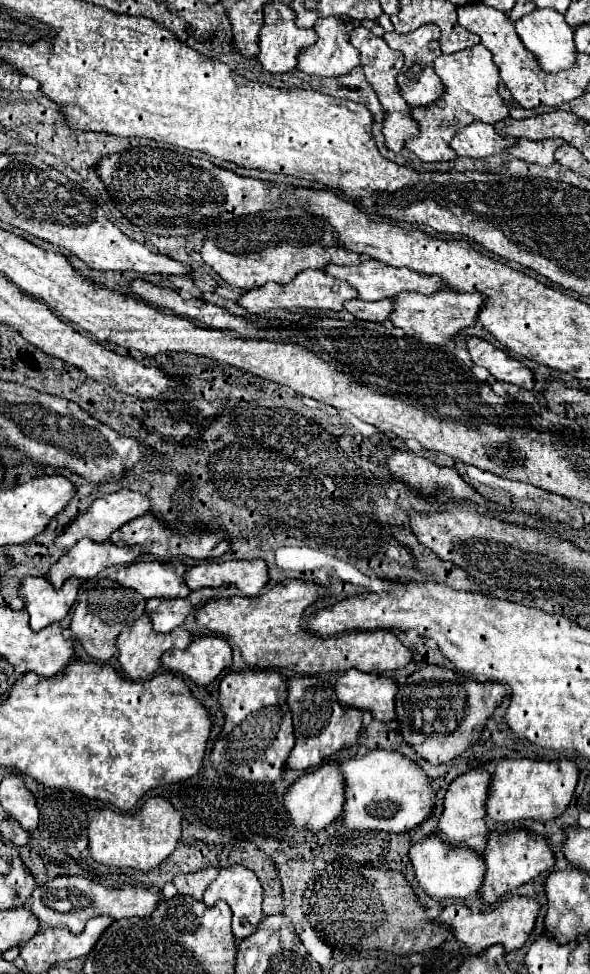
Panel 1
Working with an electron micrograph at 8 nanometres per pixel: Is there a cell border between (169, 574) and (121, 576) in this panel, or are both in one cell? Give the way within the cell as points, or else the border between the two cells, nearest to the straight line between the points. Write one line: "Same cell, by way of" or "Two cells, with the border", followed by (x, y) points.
Same cell, by way of (121, 578)

